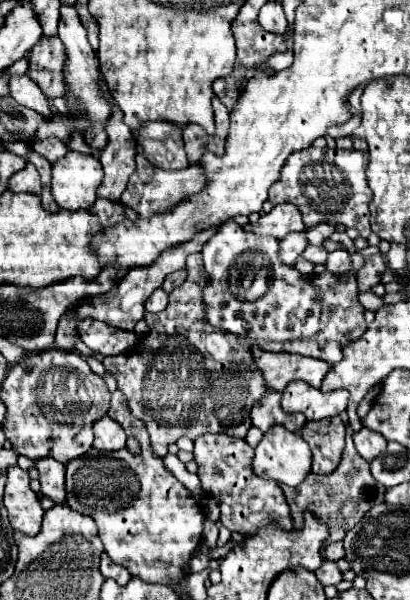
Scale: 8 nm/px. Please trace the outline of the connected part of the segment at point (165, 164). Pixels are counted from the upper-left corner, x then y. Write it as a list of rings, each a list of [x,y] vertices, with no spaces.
[[[146,122],[134,132],[134,140],[142,146],[152,166],[162,170],[180,170],[188,166],[182,146],[182,128],[172,122]]]

